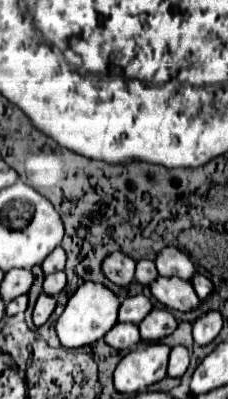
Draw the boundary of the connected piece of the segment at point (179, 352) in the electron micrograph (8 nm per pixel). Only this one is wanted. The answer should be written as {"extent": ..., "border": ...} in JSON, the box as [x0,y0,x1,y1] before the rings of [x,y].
{"extent":[167,346,189,378],"border":[[[177,346],[171,350],[169,356],[169,366],[167,366],[167,376],[171,378],[181,378],[185,370],[189,368],[189,352],[183,346]]]}

